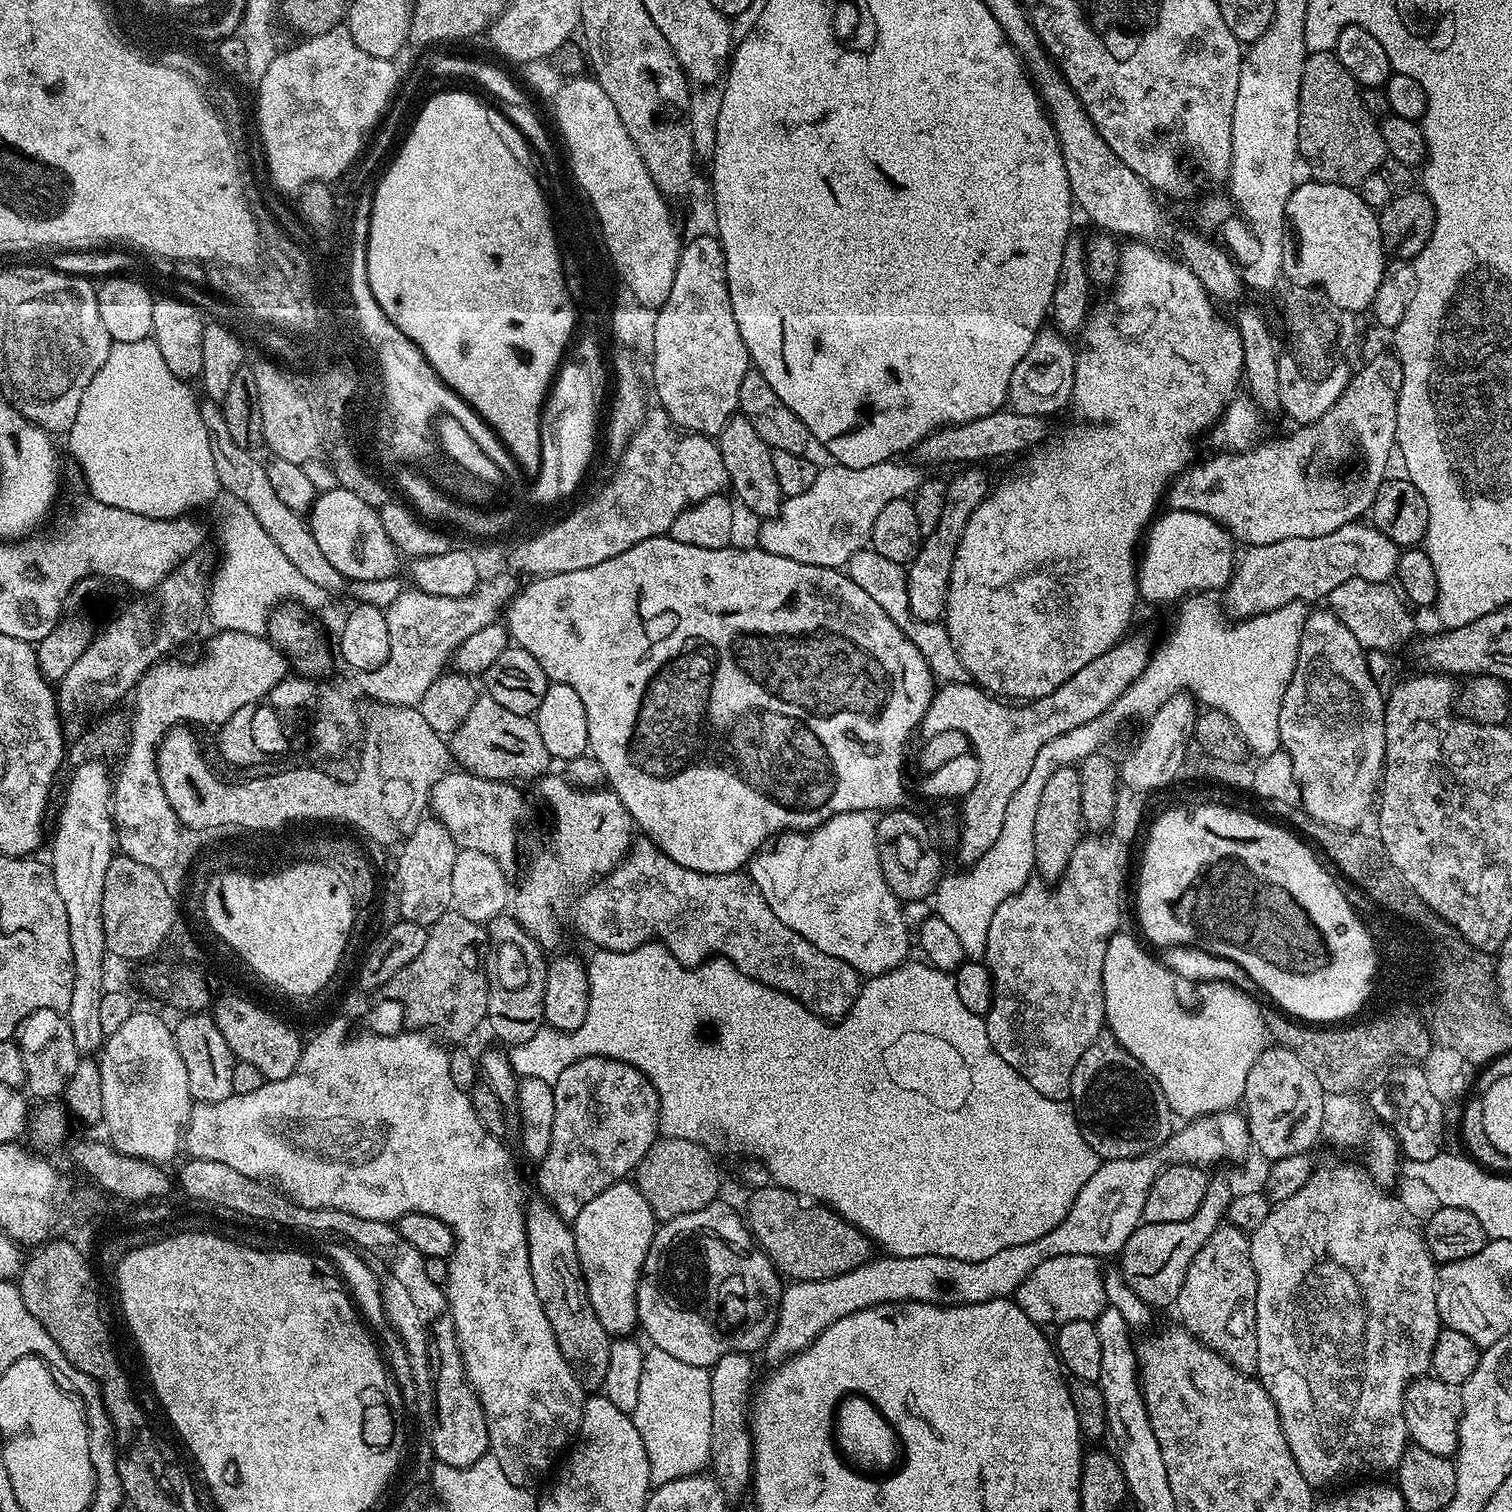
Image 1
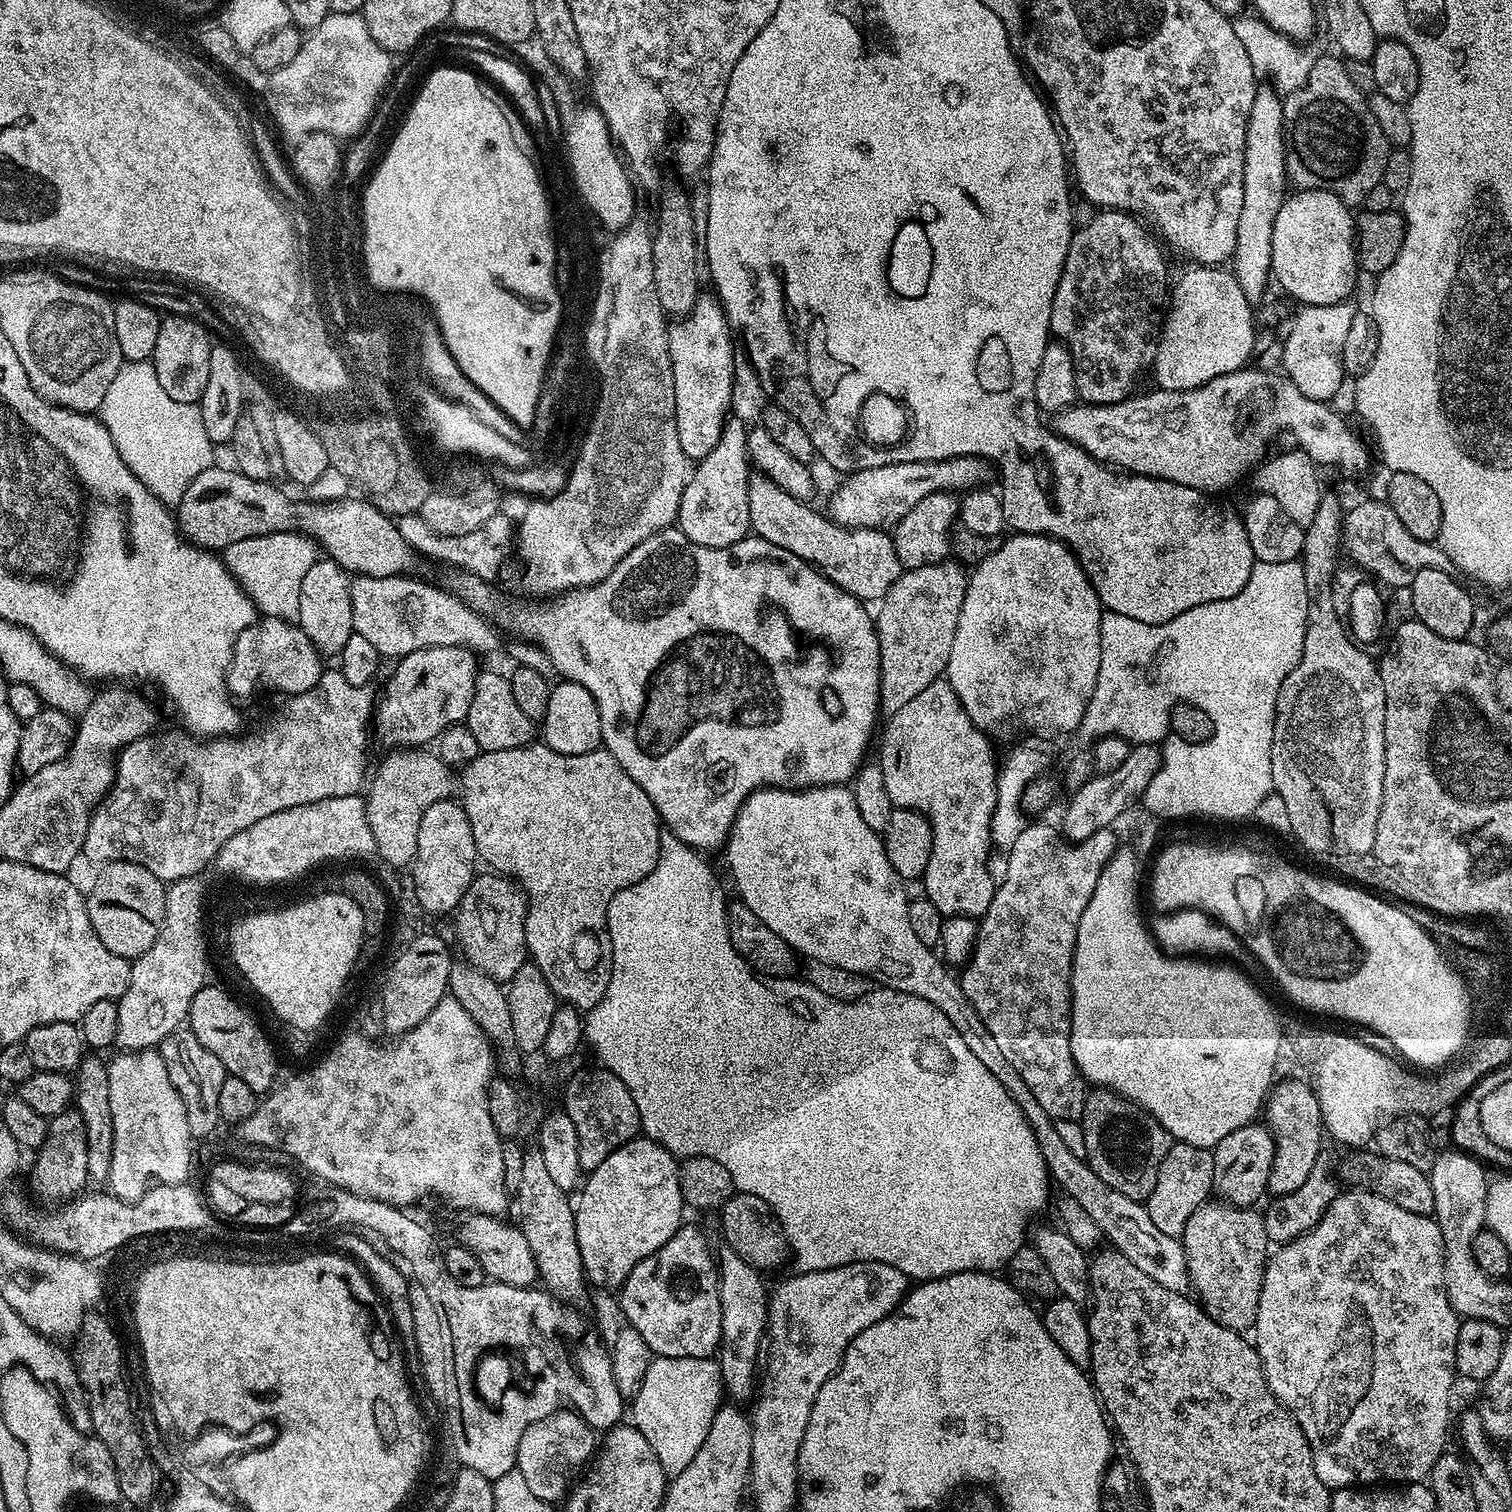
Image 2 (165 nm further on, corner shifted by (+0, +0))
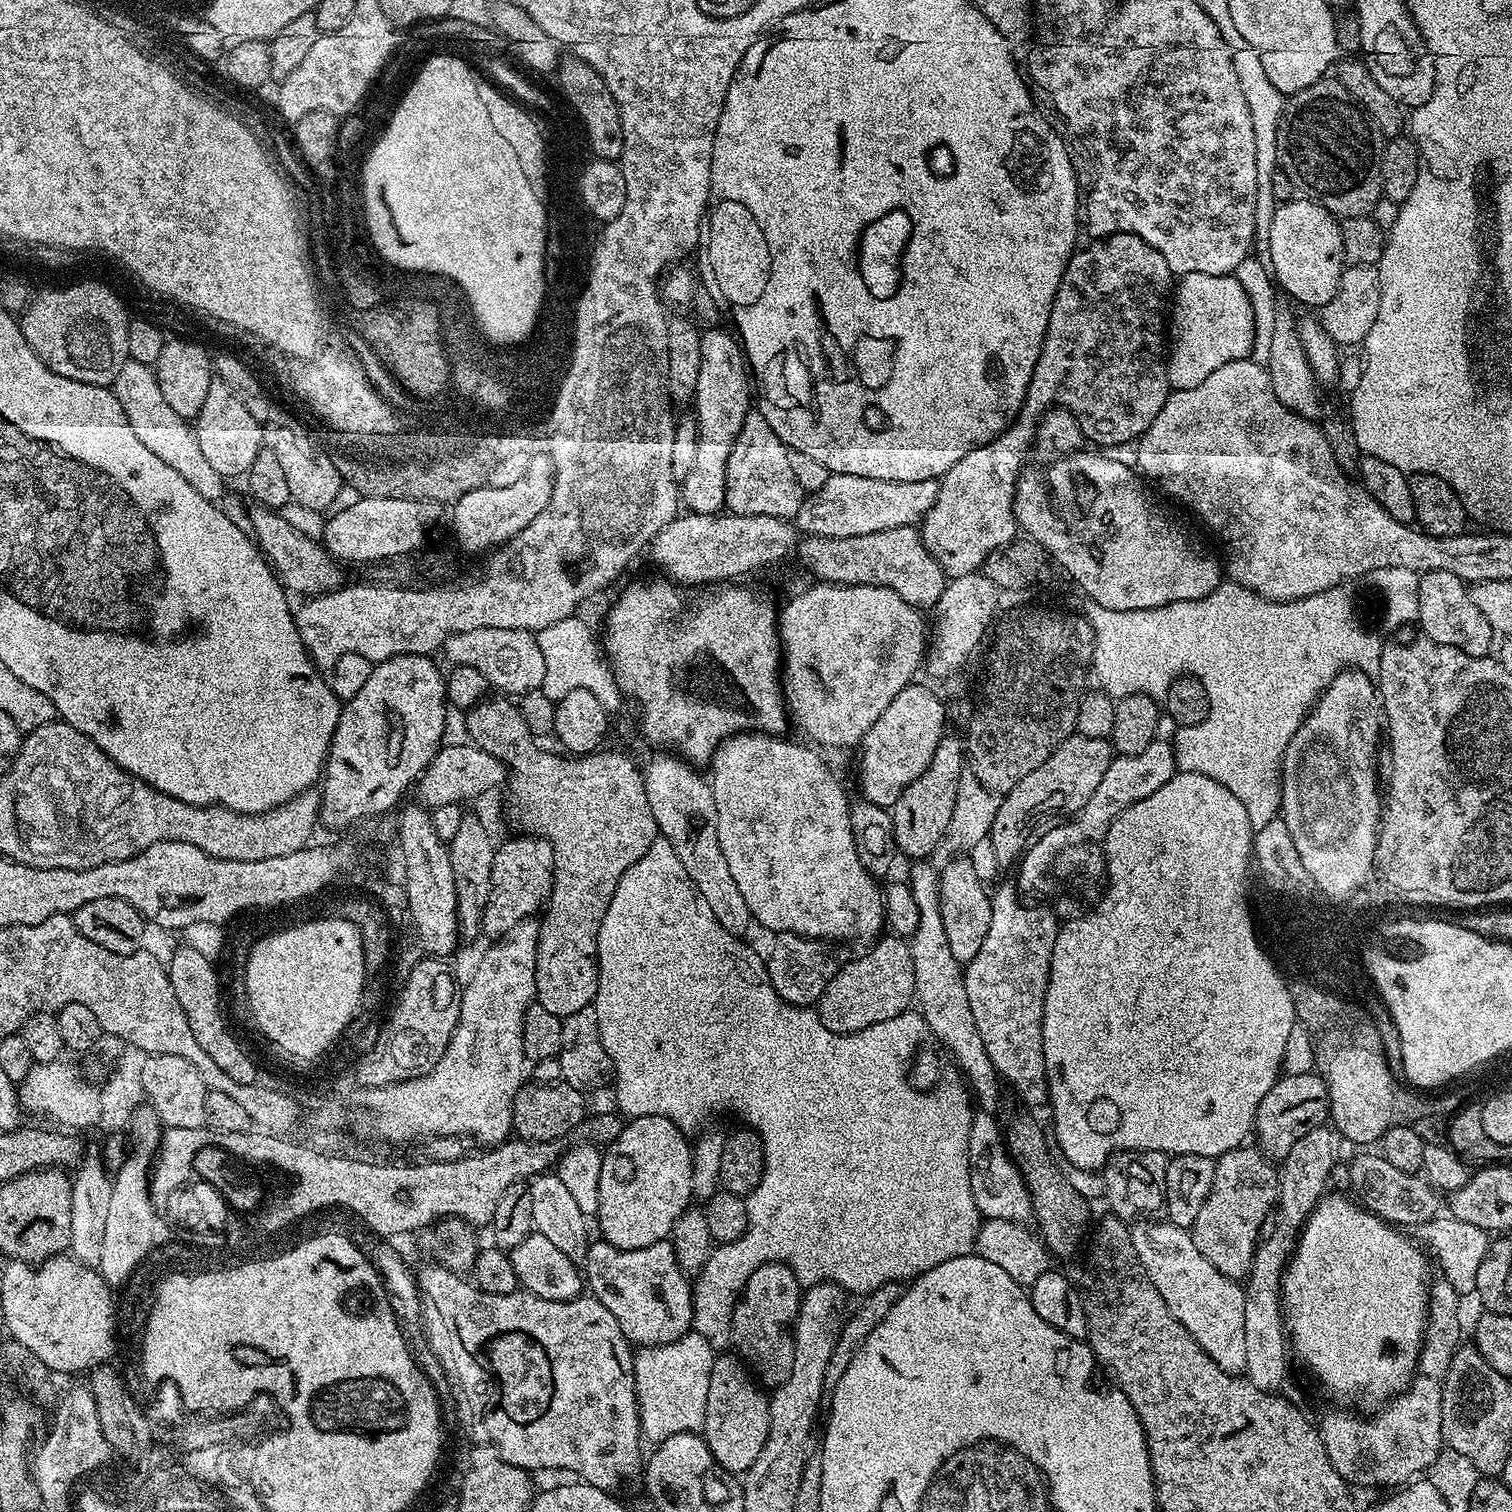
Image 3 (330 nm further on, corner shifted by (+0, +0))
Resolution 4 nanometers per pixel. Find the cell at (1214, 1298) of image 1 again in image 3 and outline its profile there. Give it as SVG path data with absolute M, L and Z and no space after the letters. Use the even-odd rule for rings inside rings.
M1241 1146L1224 1152L1218 1157L1212 1189L1206 1202L1202 1202L1202 1210L1198 1210L1198 1218L1190 1229L1194 1246L1202 1250L1202 1258L1206 1258L1206 1262L1210 1262L1214 1270L1218 1270L1222 1275L1234 1281L1247 1277L1251 1270L1252 1259L1259 1241L1259 1227L1262 1226L1263 1219L1273 1215L1280 1188L1277 1165L1271 1159L1266 1158L1259 1147L1248 1147Z

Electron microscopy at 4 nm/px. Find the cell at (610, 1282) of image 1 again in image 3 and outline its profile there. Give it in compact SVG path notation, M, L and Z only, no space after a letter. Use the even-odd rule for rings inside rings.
M638 1116L629 1119L623 1125L621 1133L615 1141L609 1143L602 1152L602 1174L598 1178L598 1210L595 1219L600 1220L599 1235L610 1245L618 1250L638 1250L646 1246L654 1246L659 1240L668 1240L672 1235L672 1227L678 1222L678 1218L693 1203L692 1194L692 1144L689 1137L677 1124L670 1122L670 1118L661 1116Z

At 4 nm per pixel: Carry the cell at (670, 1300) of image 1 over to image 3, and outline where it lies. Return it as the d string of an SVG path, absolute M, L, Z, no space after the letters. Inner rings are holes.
M596 1238L588 1245L588 1257L582 1268L586 1273L586 1284L591 1295L602 1302L602 1306L606 1306L606 1310L610 1310L614 1318L618 1318L622 1334L633 1345L654 1348L658 1344L670 1344L682 1338L692 1328L692 1284L678 1266L668 1240L659 1240L654 1246L638 1250L618 1250L603 1238Z

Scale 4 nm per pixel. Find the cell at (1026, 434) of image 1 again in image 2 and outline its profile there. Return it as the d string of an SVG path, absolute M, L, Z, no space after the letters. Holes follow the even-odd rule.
M1245 366L1234 370L1232 373L1222 374L1213 380L1206 382L1204 385L1198 386L1196 389L1188 389L1185 392L1175 392L1174 390L1159 389L1148 392L1145 396L1141 394L1133 394L1127 400L1118 402L1117 404L1085 404L1077 402L1071 408L1064 408L1062 411L1055 413L1050 420L1051 431L1062 439L1068 440L1071 444L1077 444L1079 448L1085 448L1087 452L1104 464L1111 466L1116 470L1123 470L1128 474L1137 476L1155 476L1157 480L1169 480L1175 484L1182 486L1190 486L1194 490L1205 494L1213 494L1212 492L1220 492L1223 488L1228 488L1231 484L1236 483L1246 472L1251 473L1265 459L1264 451L1268 448L1268 443L1275 438L1279 432L1289 432L1295 442L1301 449L1304 449L1306 454L1310 456L1317 466L1324 464L1337 464L1344 472L1349 472L1350 475L1356 476L1359 472L1364 472L1368 468L1368 448L1360 441L1355 430L1339 416L1325 401L1315 400L1314 398L1306 398L1306 394L1302 394L1302 390L1298 390L1298 386L1294 386L1294 382L1288 379L1287 376L1276 372L1263 372L1260 368L1252 368L1253 366Z

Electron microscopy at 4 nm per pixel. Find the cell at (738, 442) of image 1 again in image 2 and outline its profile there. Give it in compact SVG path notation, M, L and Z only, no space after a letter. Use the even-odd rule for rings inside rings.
M749 475L751 531L782 550L790 550L814 568L819 568L830 582L846 590L861 602L878 602L900 577L902 565L887 531L878 528L841 528L823 511L815 512L805 501L794 498L770 478Z

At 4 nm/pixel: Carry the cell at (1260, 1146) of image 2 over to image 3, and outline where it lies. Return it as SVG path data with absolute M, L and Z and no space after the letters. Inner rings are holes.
M1310 1071L1306 1074L1281 1075L1279 1080L1266 1090L1266 1098L1258 1102L1254 1140L1265 1157L1280 1162L1290 1148L1315 1128L1321 1127L1329 1119L1328 1086L1320 1074Z

